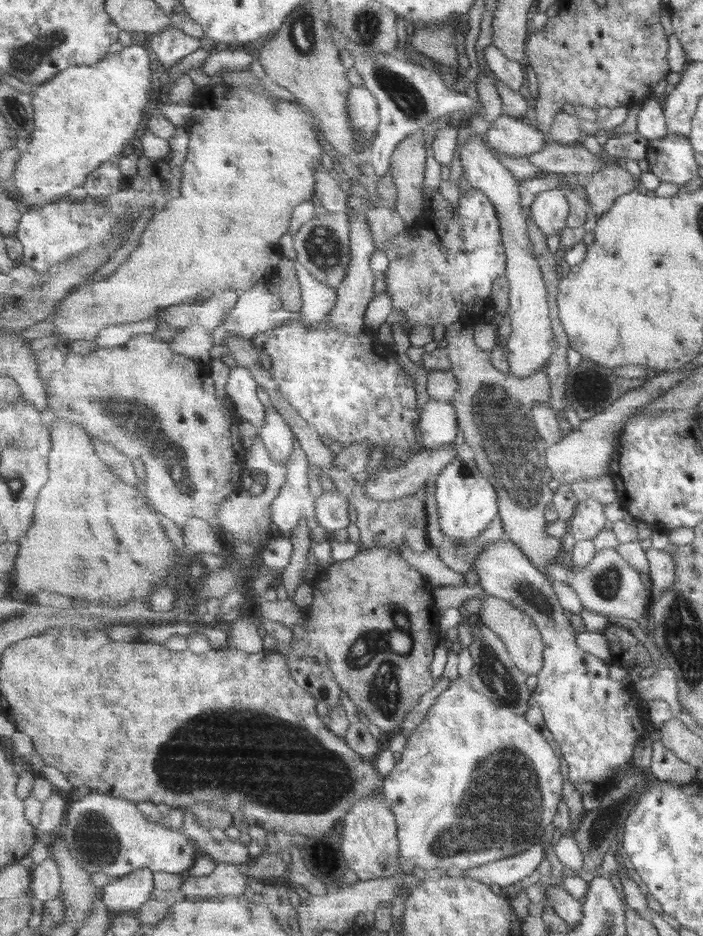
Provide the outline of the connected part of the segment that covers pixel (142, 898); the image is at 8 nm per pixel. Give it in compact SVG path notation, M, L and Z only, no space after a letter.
M141 868L128 876L112 879L103 889L102 899L116 915L138 915L155 887L155 872L151 868Z

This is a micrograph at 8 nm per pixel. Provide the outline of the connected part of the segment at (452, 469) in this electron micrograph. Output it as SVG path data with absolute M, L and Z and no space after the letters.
M456 458L450 463L438 478L436 498L443 534L460 544L482 536L482 532L501 516L498 490L484 476L476 458L467 461Z

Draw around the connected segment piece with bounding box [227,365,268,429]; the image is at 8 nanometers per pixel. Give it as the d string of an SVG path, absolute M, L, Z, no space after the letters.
M238 365L231 370L227 391L240 417L251 420L259 429L266 424L267 405L258 396L258 381L249 368Z

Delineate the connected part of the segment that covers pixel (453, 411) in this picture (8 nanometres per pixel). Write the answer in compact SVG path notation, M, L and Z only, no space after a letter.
M431 397L423 407L420 430L423 442L430 450L441 449L458 440L459 411L453 402Z

